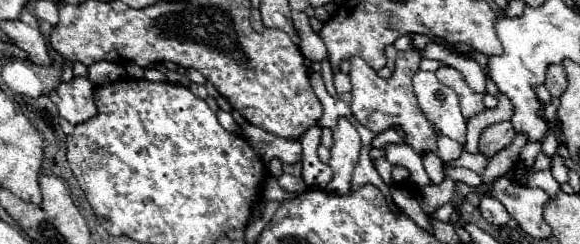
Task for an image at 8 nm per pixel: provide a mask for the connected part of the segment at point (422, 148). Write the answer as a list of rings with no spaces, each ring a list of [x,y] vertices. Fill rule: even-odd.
[[[411,33],[411,45],[413,49],[407,49],[407,51],[399,51],[397,53],[397,59],[395,59],[395,69],[391,71],[391,77],[383,79],[375,73],[375,69],[371,69],[367,65],[365,59],[361,57],[351,57],[349,63],[351,63],[351,95],[353,95],[353,101],[351,101],[351,111],[353,111],[353,117],[363,125],[367,127],[369,131],[373,133],[383,133],[387,129],[401,129],[405,133],[405,143],[417,153],[417,155],[425,155],[429,151],[435,151],[437,143],[437,135],[431,131],[427,119],[423,117],[419,105],[417,105],[417,99],[415,99],[415,93],[413,93],[413,85],[411,85],[411,77],[417,73],[423,57],[421,57],[421,51],[429,45],[429,43],[437,43],[437,45],[443,45],[443,47],[449,47],[449,49],[455,49],[459,53],[459,57],[463,59],[471,59],[469,53],[475,53],[471,47],[467,47],[465,43],[451,43],[443,37],[435,37],[435,35],[423,35],[423,33]]]

